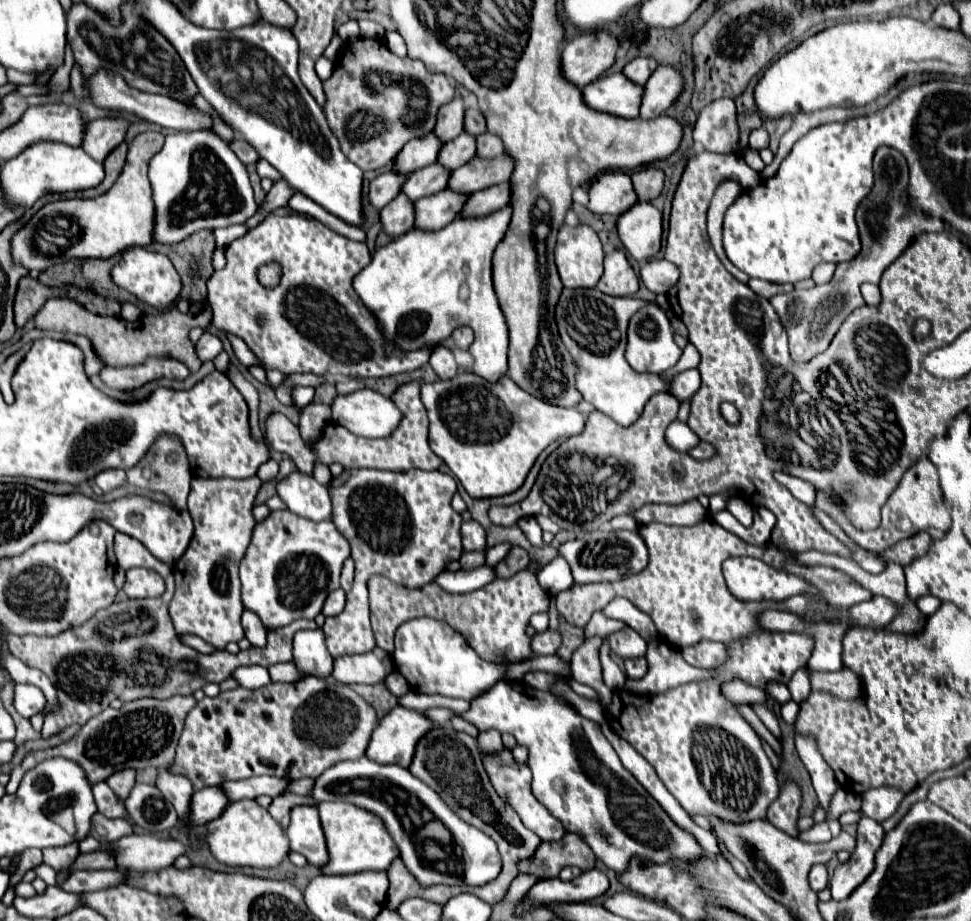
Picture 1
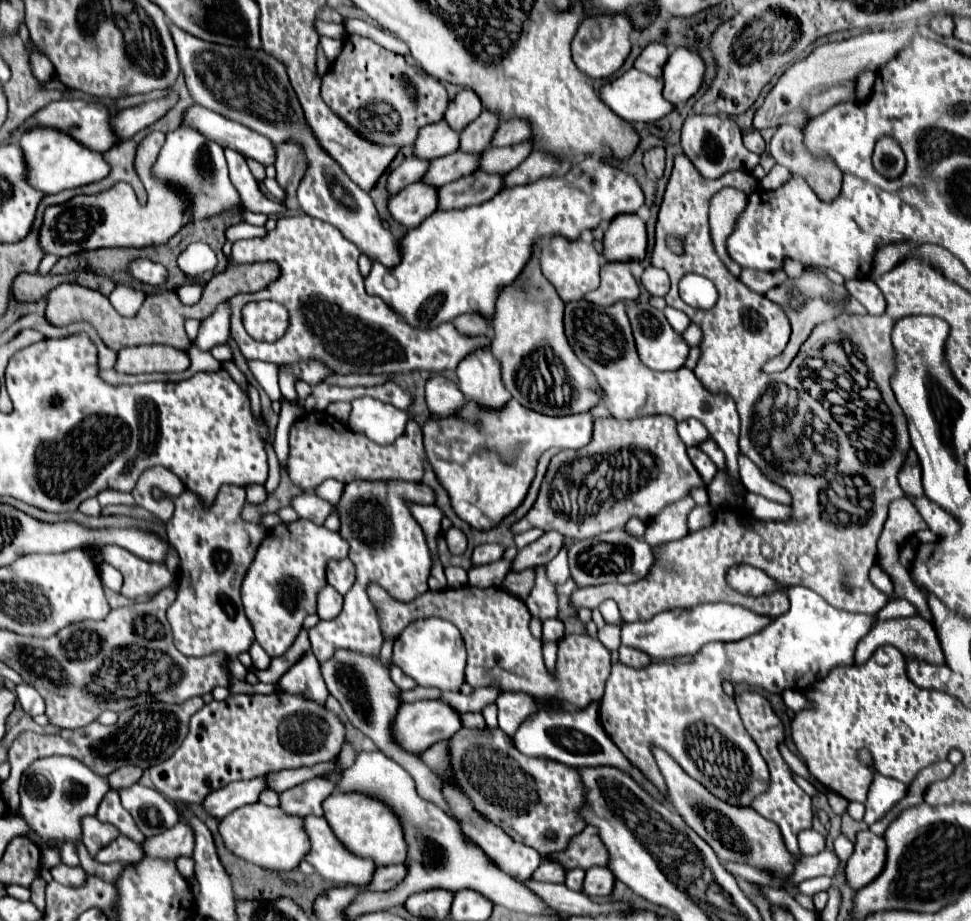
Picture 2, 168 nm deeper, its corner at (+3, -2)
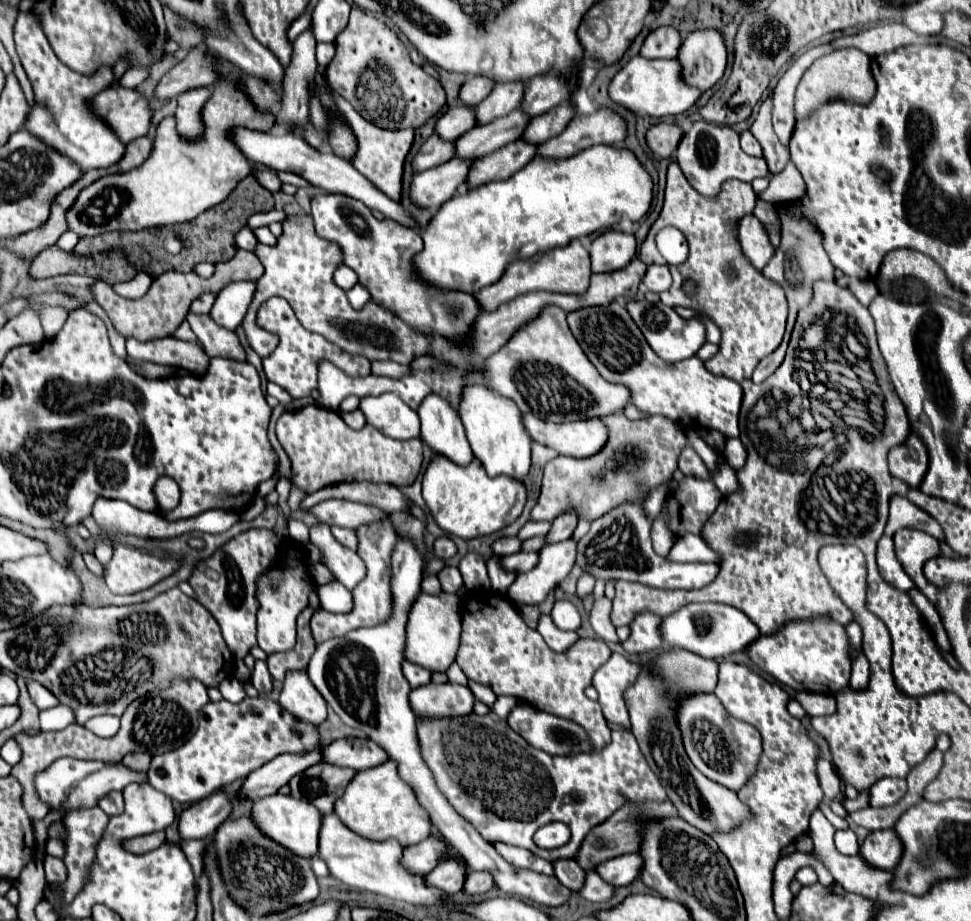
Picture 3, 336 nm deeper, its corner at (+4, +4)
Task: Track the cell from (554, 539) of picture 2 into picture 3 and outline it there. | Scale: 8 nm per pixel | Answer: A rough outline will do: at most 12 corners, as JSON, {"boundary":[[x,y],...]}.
{"boundary":[[563,512],[553,520],[547,544],[569,540],[577,514]]}

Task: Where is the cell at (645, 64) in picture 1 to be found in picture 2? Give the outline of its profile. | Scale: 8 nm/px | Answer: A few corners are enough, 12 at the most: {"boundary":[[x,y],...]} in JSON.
{"boundary":[[648,44],[634,68],[648,76],[662,74],[670,52],[664,44]]}

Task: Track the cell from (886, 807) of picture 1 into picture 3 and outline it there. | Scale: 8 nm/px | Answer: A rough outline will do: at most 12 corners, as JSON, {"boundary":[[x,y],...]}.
{"boundary":[[897,778],[877,780],[871,788],[871,806],[891,806],[907,792]]}

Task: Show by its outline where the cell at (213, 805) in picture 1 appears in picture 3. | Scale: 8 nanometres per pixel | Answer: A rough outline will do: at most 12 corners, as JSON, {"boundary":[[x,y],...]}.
{"boundary":[[321,744],[309,752],[281,754],[253,770],[243,796],[275,794],[295,774],[321,762]]}

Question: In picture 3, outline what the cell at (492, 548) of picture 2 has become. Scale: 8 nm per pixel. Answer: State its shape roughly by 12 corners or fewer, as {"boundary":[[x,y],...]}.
{"boundary":[[517,536],[499,538],[493,552],[509,556],[521,550]]}

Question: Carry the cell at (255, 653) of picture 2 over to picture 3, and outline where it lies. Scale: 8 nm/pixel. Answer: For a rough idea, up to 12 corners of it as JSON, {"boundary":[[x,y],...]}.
{"boundary":[[255,662],[251,676],[255,690],[261,696],[271,694],[271,680],[267,664]]}

